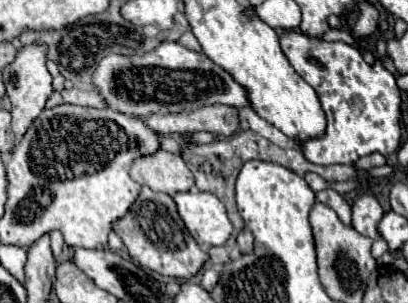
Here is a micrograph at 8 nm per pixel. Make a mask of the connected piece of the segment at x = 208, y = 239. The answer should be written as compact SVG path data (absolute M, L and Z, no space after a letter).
M197 189L183 191L175 195L175 203L185 227L203 249L223 245L229 239L233 231L231 221L227 219L223 203L213 193Z

